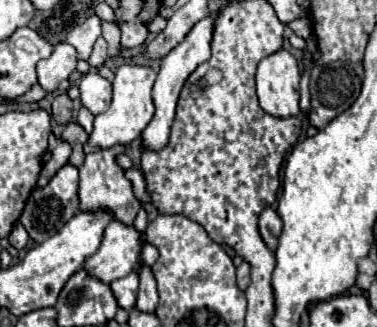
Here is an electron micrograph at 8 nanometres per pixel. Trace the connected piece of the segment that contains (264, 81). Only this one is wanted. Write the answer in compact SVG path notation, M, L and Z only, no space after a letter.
M280 50L258 64L256 88L264 112L276 118L290 118L300 114L300 68L296 58Z

